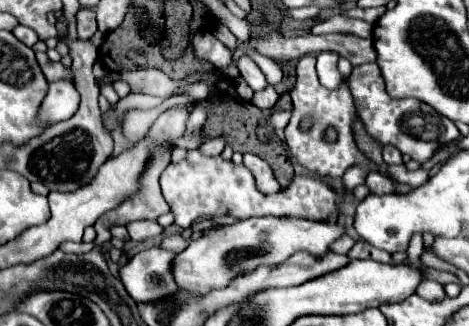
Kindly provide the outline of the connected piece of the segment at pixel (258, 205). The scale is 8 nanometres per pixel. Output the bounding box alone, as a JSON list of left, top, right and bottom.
[160,151,344,229]

